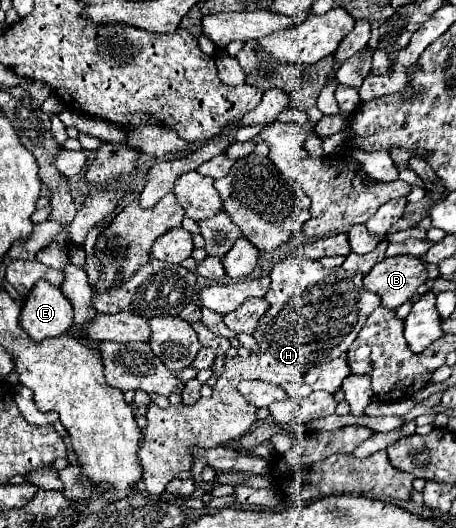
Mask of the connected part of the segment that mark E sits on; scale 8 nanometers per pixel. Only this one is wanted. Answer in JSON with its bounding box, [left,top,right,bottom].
[20,281,72,341]

